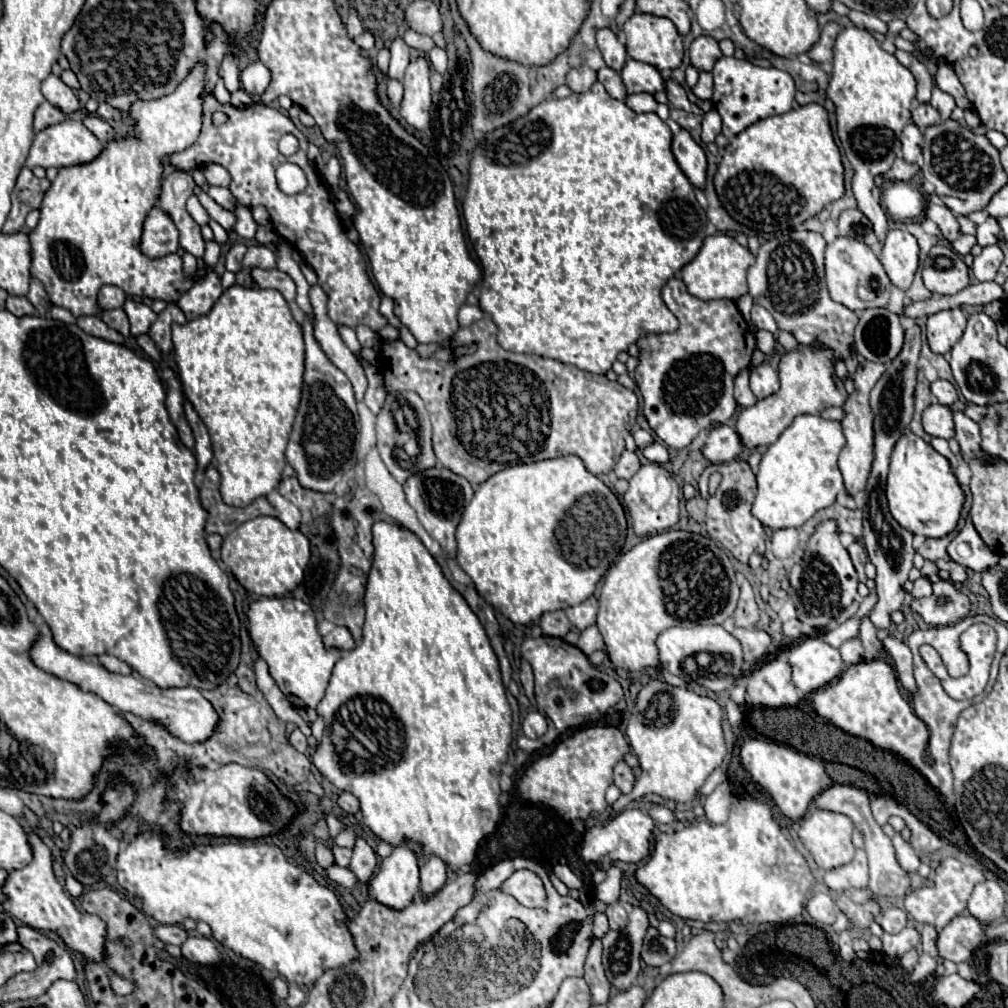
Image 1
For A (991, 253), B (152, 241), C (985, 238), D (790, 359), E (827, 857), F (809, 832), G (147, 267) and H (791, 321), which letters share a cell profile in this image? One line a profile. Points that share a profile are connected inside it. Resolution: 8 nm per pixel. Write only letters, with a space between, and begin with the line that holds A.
A
B
C
D
E F
G
H

